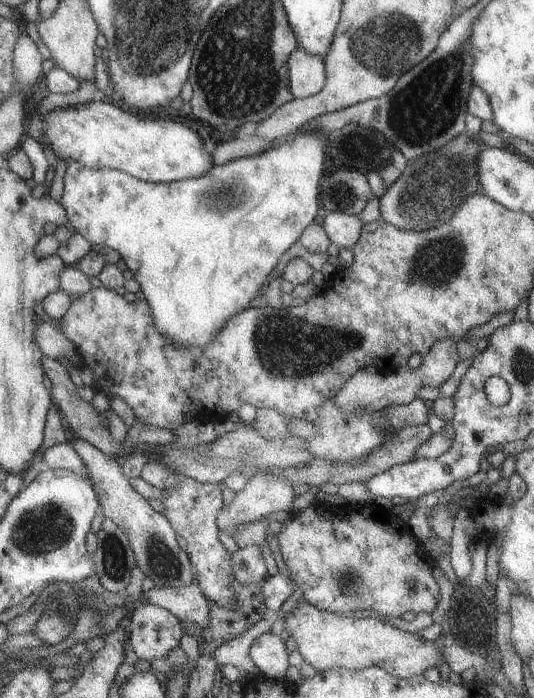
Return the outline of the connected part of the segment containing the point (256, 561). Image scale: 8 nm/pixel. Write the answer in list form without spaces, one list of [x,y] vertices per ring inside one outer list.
[[[250,544],[245,548],[239,548],[231,555],[235,585],[252,586],[264,582],[268,577],[260,546]]]

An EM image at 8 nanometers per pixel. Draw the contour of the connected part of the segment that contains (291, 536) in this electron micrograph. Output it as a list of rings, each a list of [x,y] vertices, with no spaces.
[[[382,502],[359,504],[348,512],[348,516],[342,518],[336,516],[332,520],[314,516],[312,522],[310,510],[312,506],[296,511],[293,518],[284,522],[278,534],[281,554],[289,570],[287,574],[294,580],[299,590],[303,591],[303,600],[321,611],[345,616],[357,610],[374,610],[380,617],[394,618],[409,611],[415,614],[434,612],[434,608],[440,602],[440,588],[436,578],[432,576],[432,568],[428,568],[430,564],[424,560],[424,556],[418,554],[417,536],[410,532],[409,524],[406,521],[404,524],[404,521],[396,518],[394,514],[388,514],[388,505]]]

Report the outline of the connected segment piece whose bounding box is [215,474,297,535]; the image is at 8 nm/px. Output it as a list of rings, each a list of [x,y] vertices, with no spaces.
[[[254,476],[254,479],[247,481],[244,490],[236,493],[232,502],[228,502],[228,506],[223,506],[218,512],[216,517],[216,524],[220,531],[227,532],[229,535],[233,535],[238,526],[242,524],[250,524],[250,522],[256,522],[272,514],[272,512],[289,511],[292,509],[292,502],[297,497],[294,492],[294,485],[290,482],[283,480],[282,476]]]

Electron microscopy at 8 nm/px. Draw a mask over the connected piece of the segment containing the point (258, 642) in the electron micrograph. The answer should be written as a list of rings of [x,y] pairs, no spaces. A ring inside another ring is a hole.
[[[270,632],[261,634],[254,639],[250,647],[250,658],[255,666],[264,673],[268,679],[286,681],[286,670],[290,666],[286,642]]]

